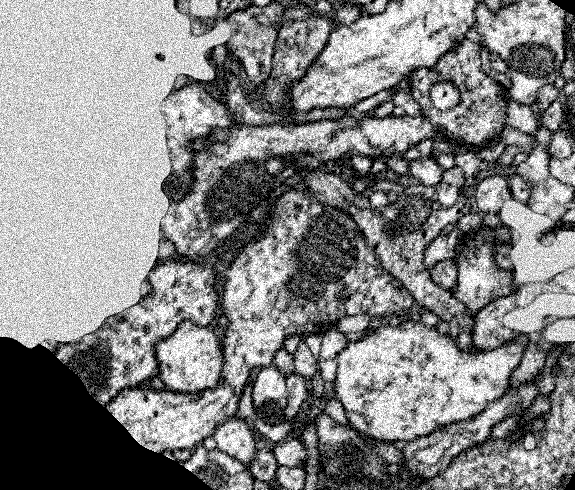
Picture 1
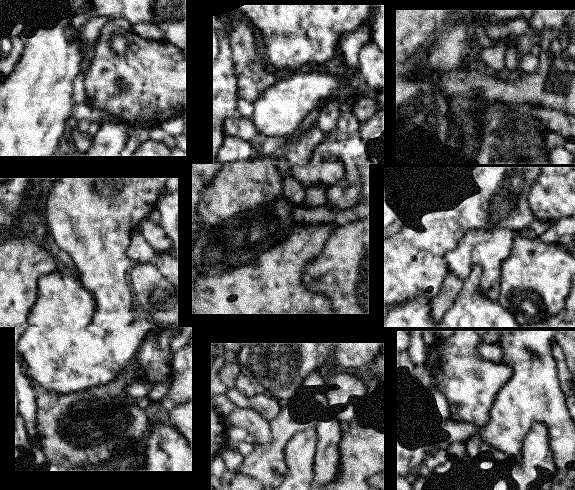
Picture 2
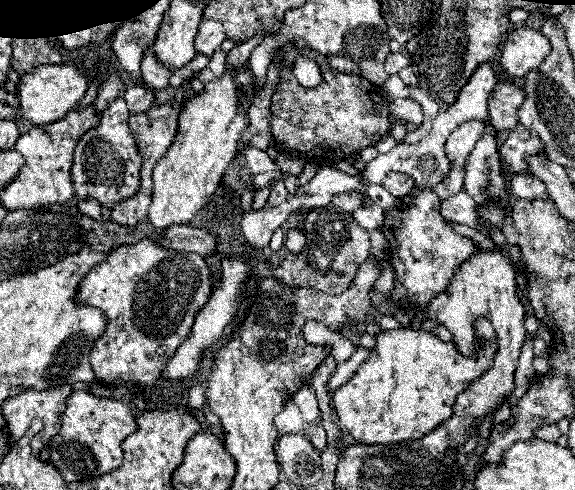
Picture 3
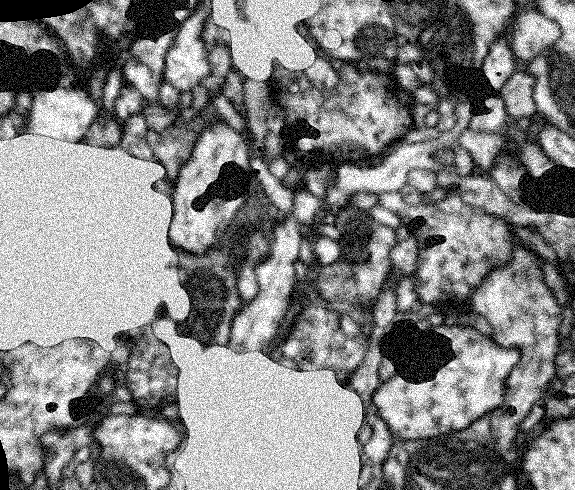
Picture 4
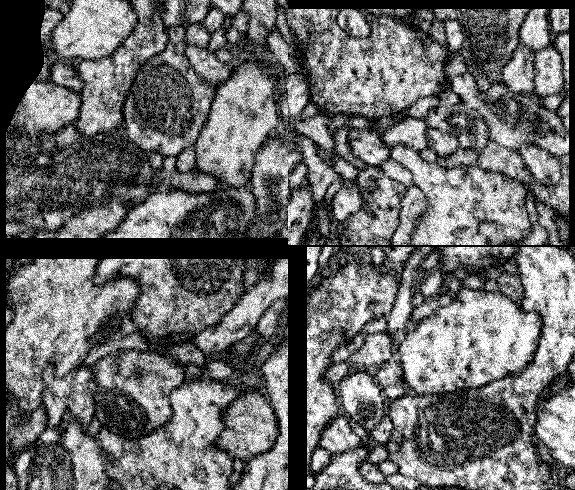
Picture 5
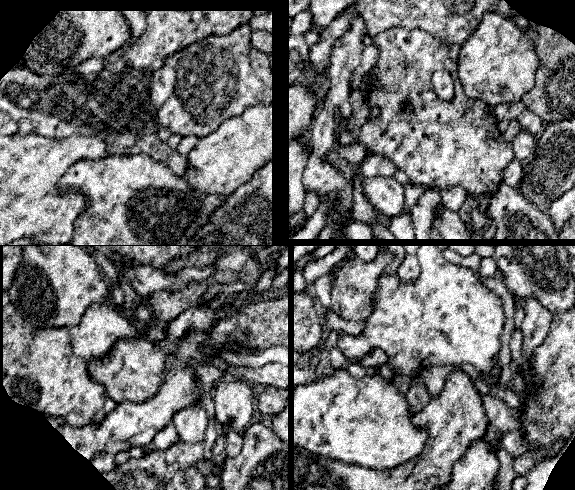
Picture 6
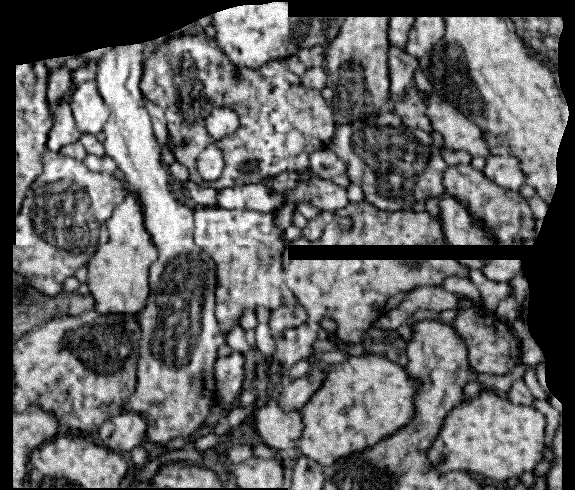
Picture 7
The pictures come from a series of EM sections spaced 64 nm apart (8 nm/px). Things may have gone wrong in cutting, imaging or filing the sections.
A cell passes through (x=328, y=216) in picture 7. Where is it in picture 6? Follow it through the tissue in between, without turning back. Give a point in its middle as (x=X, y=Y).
(x=409, y=269)

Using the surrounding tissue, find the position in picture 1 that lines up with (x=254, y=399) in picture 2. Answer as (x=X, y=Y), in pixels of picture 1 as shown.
(x=550, y=131)

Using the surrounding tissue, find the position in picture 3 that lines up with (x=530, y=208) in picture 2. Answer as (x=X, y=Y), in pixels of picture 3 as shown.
(x=98, y=363)

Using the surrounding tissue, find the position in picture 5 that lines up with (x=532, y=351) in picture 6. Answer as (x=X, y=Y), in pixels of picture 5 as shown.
(x=558, y=201)

